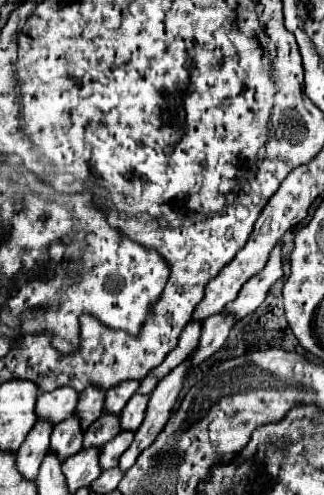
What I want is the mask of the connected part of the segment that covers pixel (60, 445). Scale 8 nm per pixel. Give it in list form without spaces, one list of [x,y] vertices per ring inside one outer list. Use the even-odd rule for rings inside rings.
[[[69,417],[53,427],[51,433],[51,449],[57,451],[61,459],[67,459],[69,455],[77,453],[83,445],[83,429],[79,417]]]

